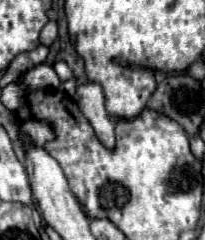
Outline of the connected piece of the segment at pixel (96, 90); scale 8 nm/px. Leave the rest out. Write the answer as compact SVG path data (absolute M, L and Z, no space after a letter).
M85 82L77 86L77 92L73 96L79 110L85 114L85 118L91 122L97 138L107 146L113 148L115 134L113 134L113 120L109 120L109 112L105 108L105 96L103 88L95 82Z

